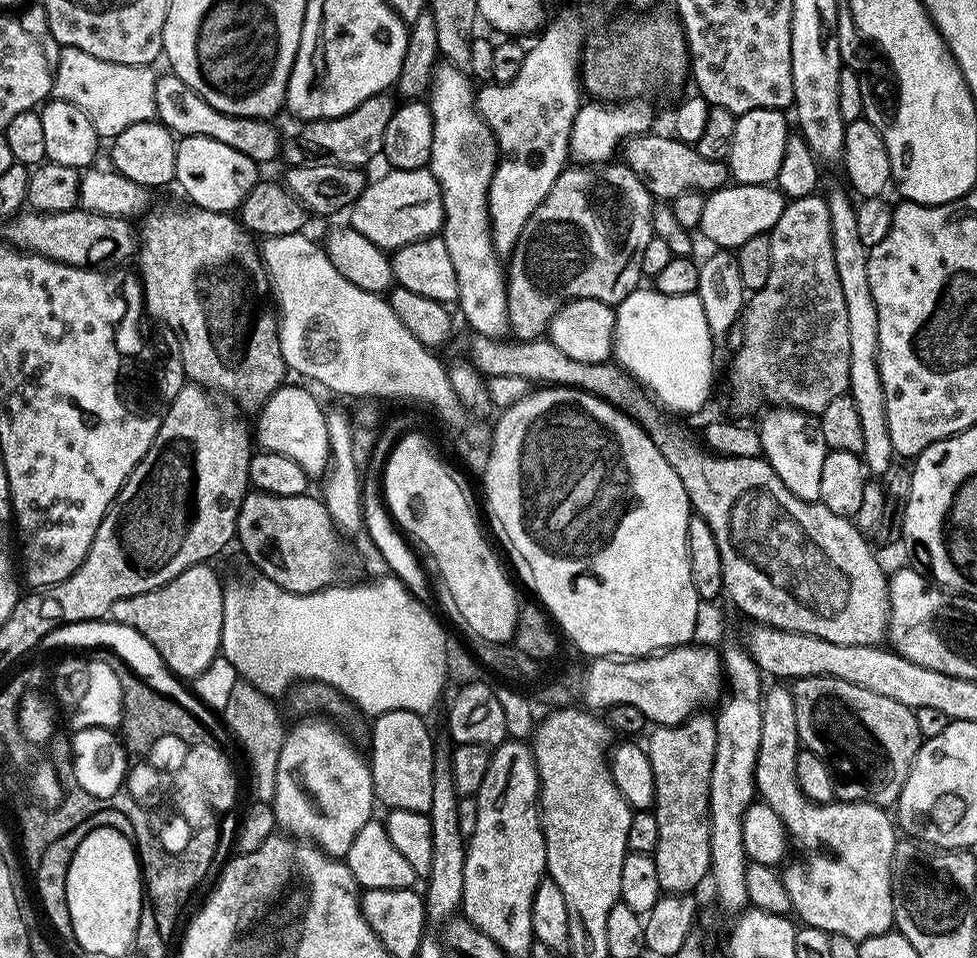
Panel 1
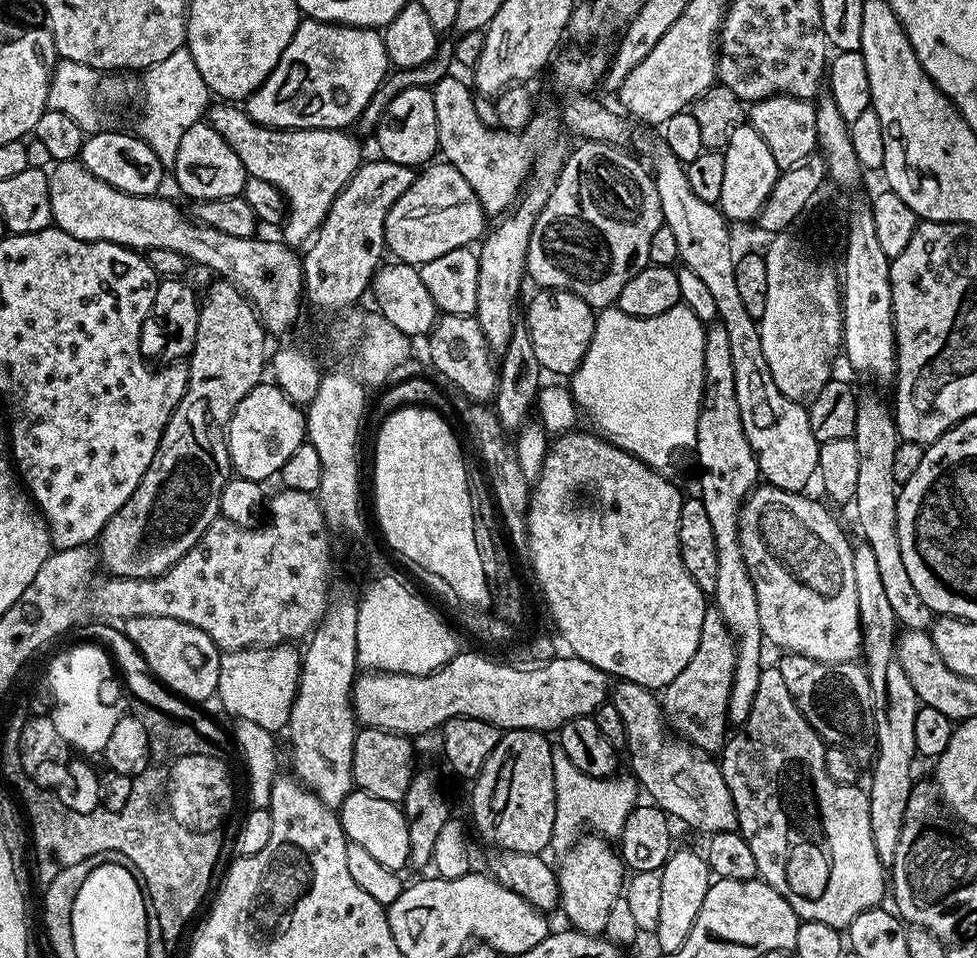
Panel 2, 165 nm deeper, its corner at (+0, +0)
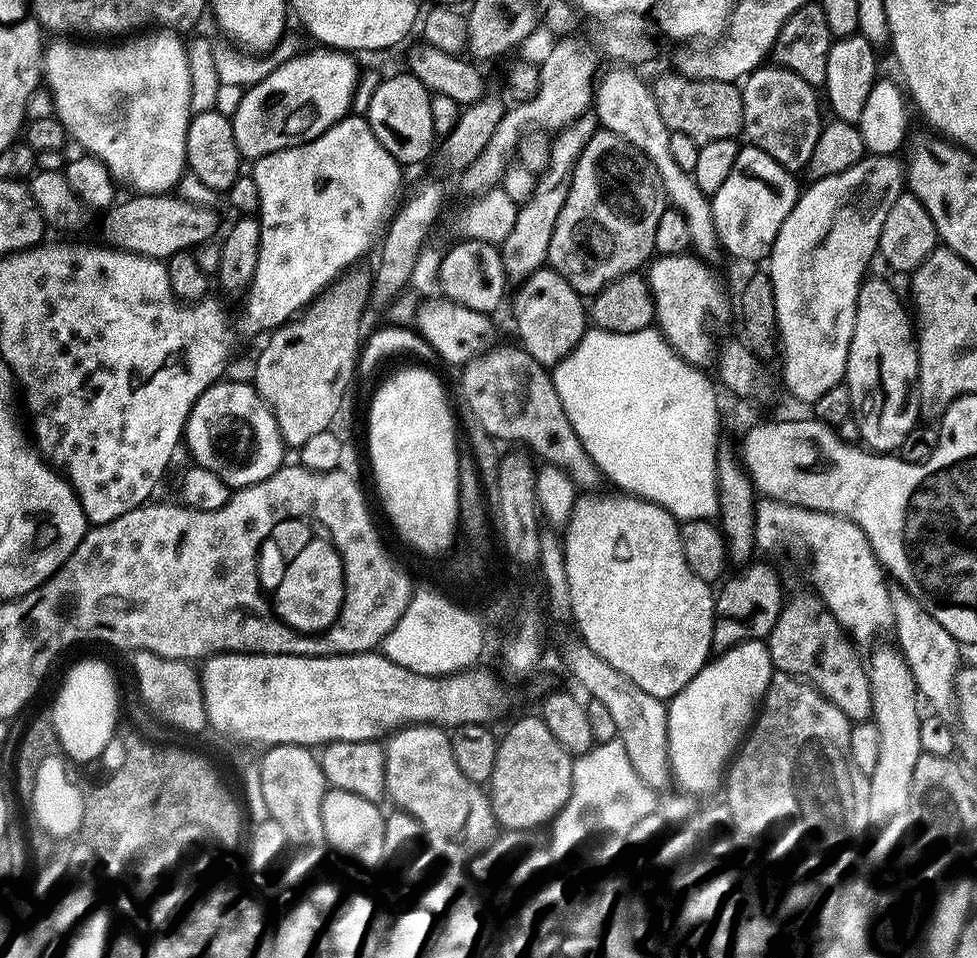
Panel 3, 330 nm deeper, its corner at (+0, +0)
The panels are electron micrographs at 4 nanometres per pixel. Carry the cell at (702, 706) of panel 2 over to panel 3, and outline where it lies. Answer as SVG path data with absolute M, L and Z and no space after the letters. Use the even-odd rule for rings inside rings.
M756 563L741 567L737 576L729 575L715 593L713 653L726 652L747 640L767 641L770 630L774 630L774 622L778 622L786 603L786 595L784 596L783 590L780 589L780 576L770 565Z

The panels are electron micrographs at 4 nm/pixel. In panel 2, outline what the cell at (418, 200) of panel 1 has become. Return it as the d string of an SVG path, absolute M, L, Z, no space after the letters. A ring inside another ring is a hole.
M432 162L417 175L416 181L390 206L384 227L384 246L402 264L417 266L442 258L450 250L475 245L485 235L484 207L478 202L470 182L447 162Z

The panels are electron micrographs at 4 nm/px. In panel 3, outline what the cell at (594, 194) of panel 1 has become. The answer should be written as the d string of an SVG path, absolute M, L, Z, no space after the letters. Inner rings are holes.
M598 130L592 135L590 142L586 142L586 146L582 150L582 154L578 158L578 162L572 171L572 178L568 182L566 202L558 214L558 222L554 222L554 235L550 238L548 264L558 275L566 278L566 282L570 282L572 289L580 293L581 297L591 298L596 293L601 292L610 282L614 282L620 276L625 276L631 272L643 269L653 259L654 253L656 252L656 247L654 246L654 229L658 227L658 218L662 218L665 207L666 197L664 187L662 186L660 175L656 172L655 166L633 144L628 144L622 138L615 136L613 132Z

